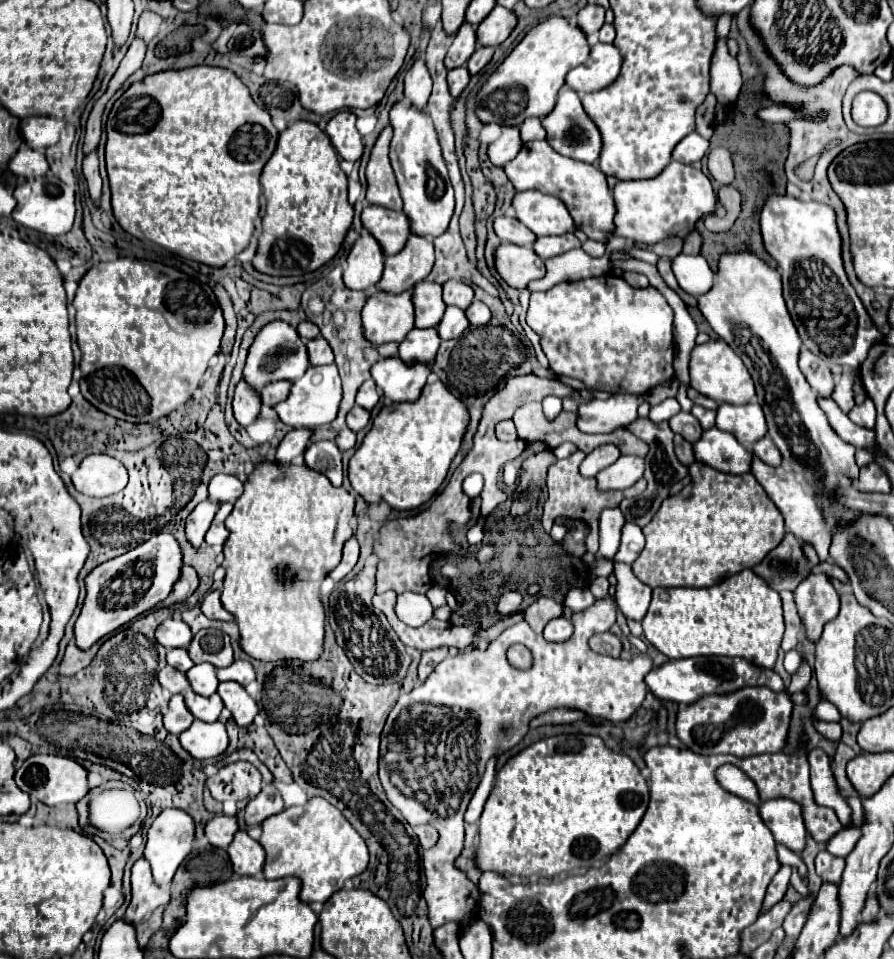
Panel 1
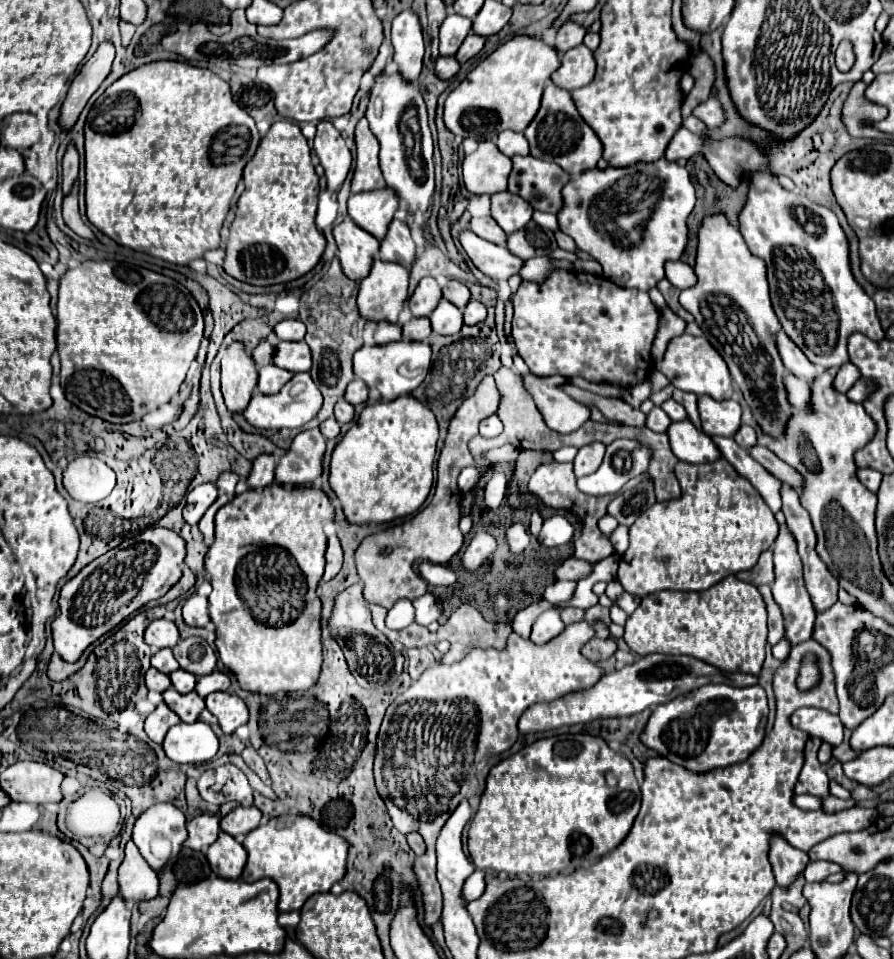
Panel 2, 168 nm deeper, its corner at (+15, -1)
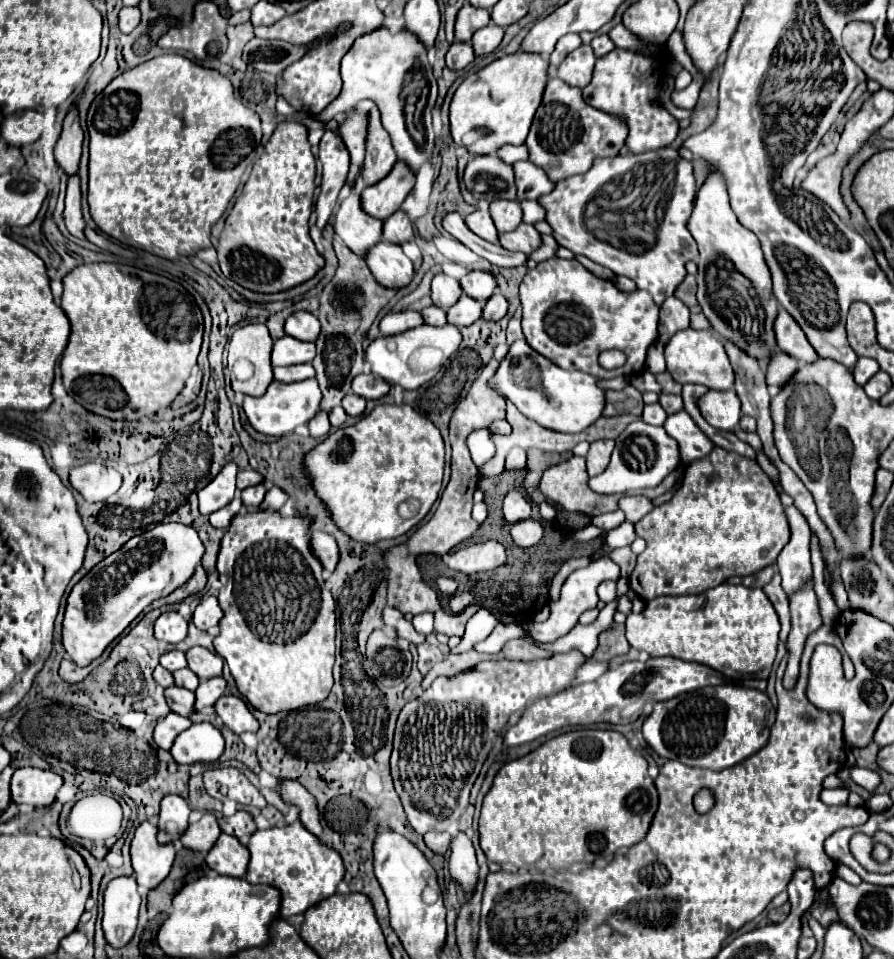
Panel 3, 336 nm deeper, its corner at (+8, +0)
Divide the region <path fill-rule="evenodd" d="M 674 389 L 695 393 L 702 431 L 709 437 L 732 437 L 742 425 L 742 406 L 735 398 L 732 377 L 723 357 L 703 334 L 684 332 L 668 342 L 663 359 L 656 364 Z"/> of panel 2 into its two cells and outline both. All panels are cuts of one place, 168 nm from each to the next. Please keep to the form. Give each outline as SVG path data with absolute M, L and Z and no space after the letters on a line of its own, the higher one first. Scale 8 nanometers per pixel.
M684 332L668 342L663 359L656 364L674 389L695 393L696 396L709 395L717 401L735 398L732 377L723 357L703 334L691 335Z
M709 395L698 396L702 431L709 437L732 437L742 425L742 406L737 398L717 401Z

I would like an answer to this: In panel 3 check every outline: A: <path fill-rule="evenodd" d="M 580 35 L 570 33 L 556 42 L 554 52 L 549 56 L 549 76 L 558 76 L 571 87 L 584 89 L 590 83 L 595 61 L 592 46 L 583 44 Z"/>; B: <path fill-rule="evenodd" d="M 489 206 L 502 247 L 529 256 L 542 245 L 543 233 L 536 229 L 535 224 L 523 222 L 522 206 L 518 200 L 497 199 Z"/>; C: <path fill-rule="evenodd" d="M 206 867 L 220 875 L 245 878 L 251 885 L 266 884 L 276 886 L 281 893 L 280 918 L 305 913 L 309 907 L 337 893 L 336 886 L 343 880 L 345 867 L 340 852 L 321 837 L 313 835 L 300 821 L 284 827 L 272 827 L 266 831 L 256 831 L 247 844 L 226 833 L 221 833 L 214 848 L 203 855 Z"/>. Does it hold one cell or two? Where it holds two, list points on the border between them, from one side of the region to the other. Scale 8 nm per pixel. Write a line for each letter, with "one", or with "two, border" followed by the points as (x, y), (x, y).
A: two, border (582, 43), (572, 50), (557, 66), (556, 74)
B: two, border (523, 222), (511, 230), (499, 233)
C: two, border (246, 845), (250, 857), (245, 877)

